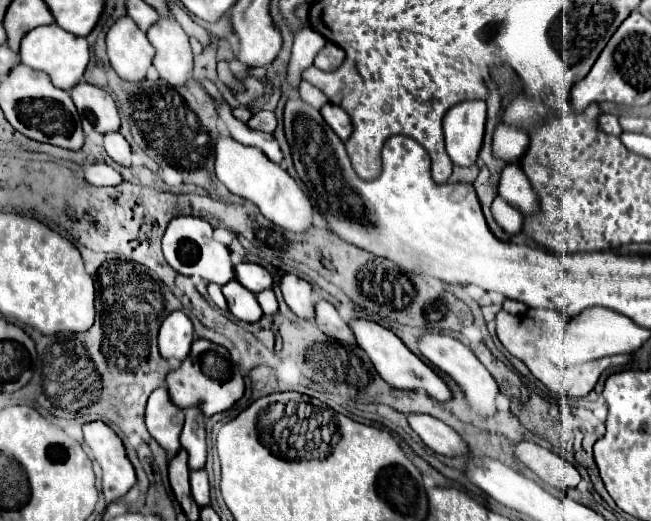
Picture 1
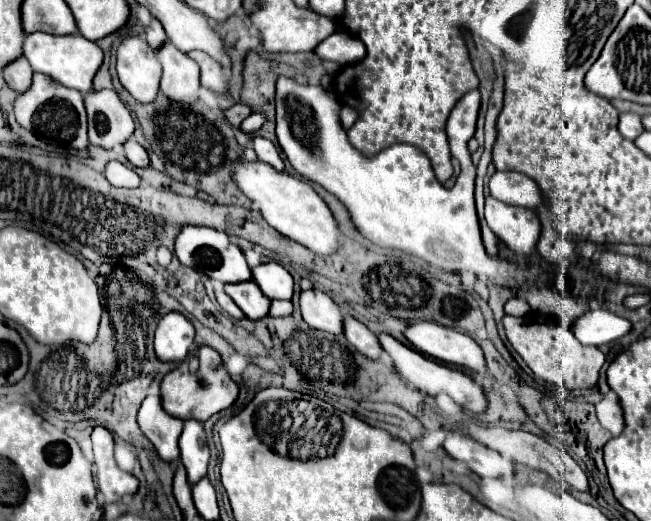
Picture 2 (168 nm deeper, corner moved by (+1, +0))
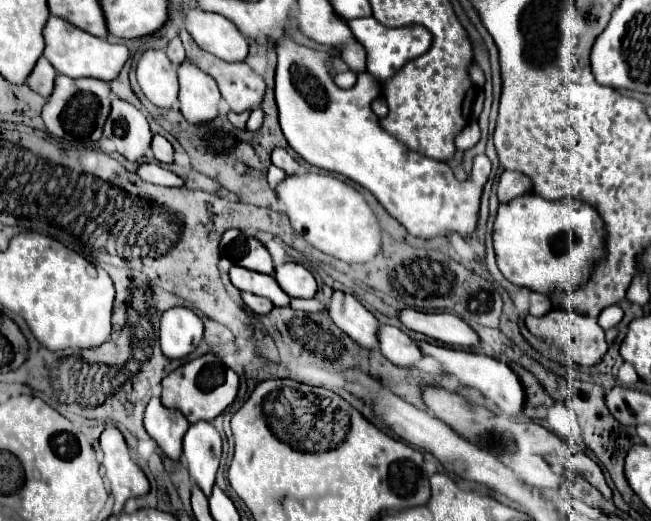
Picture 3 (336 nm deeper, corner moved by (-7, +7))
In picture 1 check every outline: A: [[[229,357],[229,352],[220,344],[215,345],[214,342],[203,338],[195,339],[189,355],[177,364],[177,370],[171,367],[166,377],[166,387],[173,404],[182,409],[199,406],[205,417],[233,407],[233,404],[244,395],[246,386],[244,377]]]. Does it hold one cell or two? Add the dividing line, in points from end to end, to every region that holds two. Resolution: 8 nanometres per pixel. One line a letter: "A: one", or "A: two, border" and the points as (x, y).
A: one

